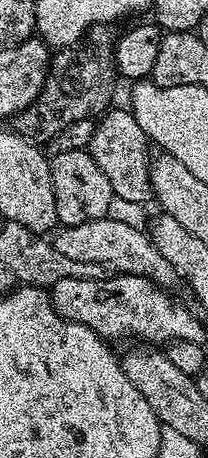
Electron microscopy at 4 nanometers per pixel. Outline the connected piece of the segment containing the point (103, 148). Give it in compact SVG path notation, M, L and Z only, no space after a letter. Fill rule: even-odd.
M129 108L113 109L97 118L94 133L88 144L88 152L92 155L92 159L96 159L96 167L100 167L104 175L108 175L108 183L112 183L116 197L142 203L146 201L145 197L149 198L152 193L150 187L152 157L149 152L146 154L148 139Z

